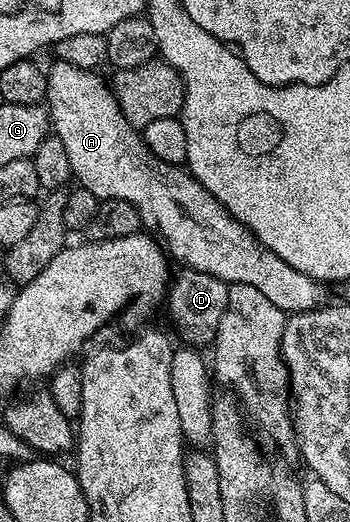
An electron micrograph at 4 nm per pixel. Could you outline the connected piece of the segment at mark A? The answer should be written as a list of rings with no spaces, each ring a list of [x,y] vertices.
[[[63,60],[49,65],[46,73],[46,100],[52,132],[60,138],[60,142],[64,142],[68,162],[72,162],[73,179],[81,187],[90,190],[99,202],[119,200],[136,206],[142,219],[142,228],[153,233],[175,261],[183,260],[181,263],[185,267],[212,274],[225,284],[256,286],[256,290],[260,290],[260,294],[264,294],[272,306],[287,314],[319,307],[323,303],[323,285],[308,274],[300,274],[300,270],[292,270],[292,266],[288,266],[280,254],[272,254],[272,250],[265,248],[256,234],[248,230],[248,226],[240,223],[215,196],[208,194],[206,187],[191,176],[185,167],[160,162],[160,158],[156,158],[156,154],[152,154],[152,150],[148,150],[142,141],[141,131],[133,128],[128,118],[124,118],[111,85],[107,81],[105,84],[98,75],[97,71],[77,68]]]

